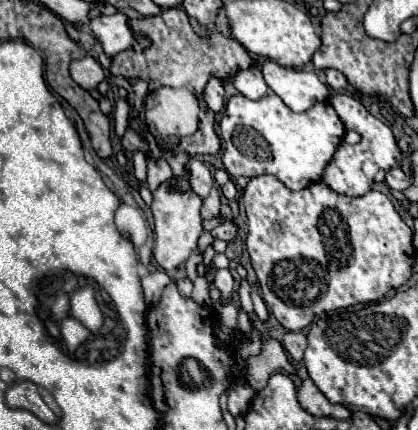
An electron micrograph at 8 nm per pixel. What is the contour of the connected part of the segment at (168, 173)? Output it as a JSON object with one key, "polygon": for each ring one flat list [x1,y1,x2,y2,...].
{"polygon":[[148,160,148,188,150,192,158,190,158,186,172,178,172,170,164,160]]}

